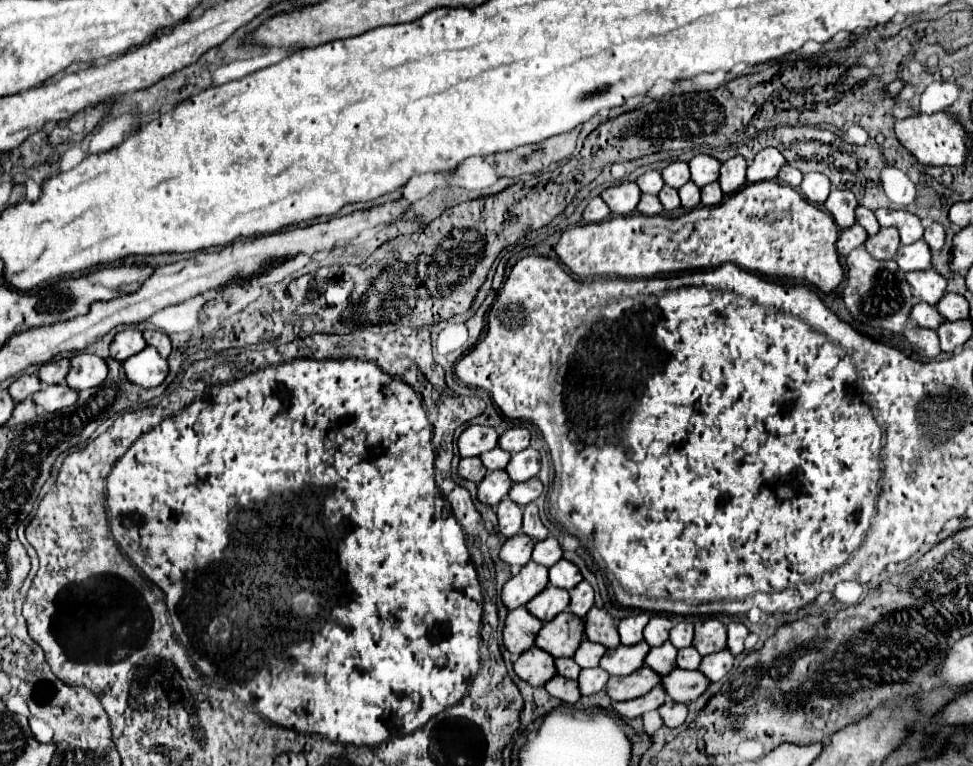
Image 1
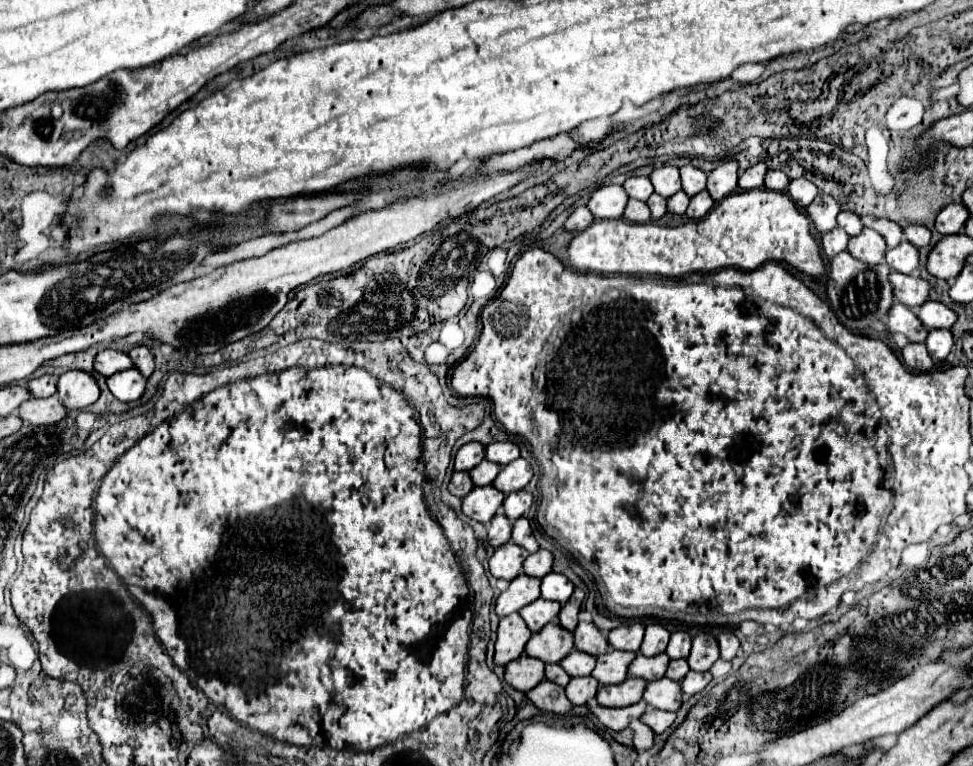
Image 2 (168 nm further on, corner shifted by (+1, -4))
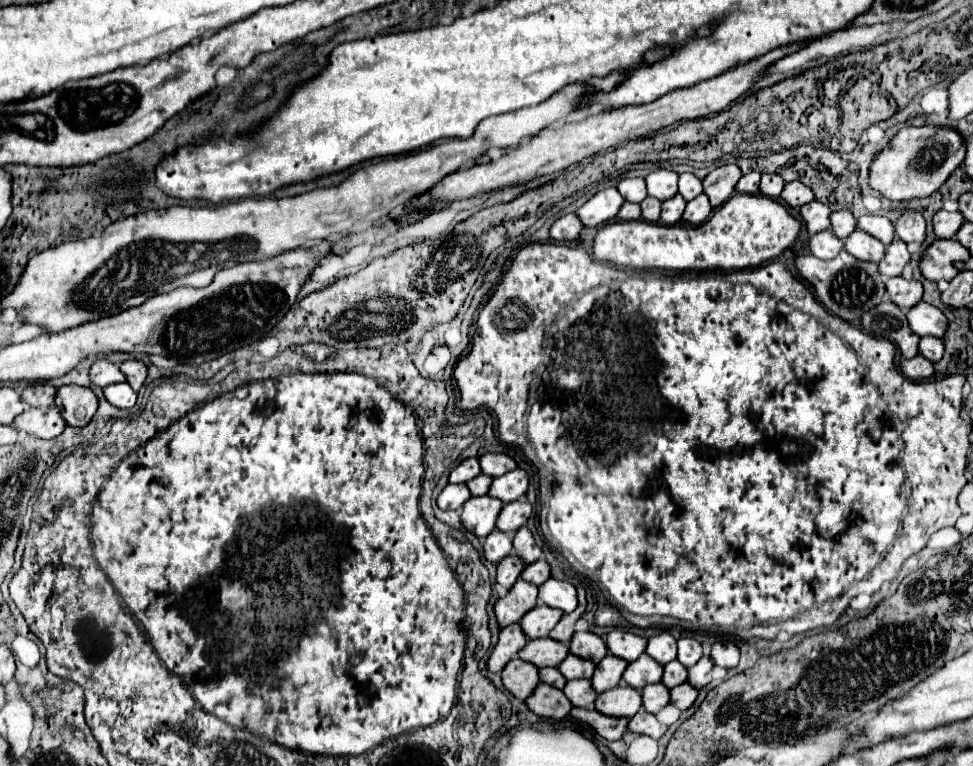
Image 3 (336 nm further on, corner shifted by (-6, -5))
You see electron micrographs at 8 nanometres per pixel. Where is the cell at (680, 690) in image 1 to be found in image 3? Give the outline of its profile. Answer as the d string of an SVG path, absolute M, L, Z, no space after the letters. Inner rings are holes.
M658 682L658 684L650 684L642 690L642 700L644 700L644 708L650 714L658 714L664 706L670 704L670 690Z

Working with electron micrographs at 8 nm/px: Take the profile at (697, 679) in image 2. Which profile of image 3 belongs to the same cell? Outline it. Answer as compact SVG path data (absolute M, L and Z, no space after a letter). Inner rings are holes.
M688 682L680 684L678 688L672 688L672 704L676 704L680 710L686 710L694 704L694 700L698 698L698 690L694 686L690 686Z

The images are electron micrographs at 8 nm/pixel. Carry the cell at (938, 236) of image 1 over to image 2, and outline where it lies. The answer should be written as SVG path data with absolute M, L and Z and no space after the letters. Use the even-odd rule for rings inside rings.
M907 225L907 227L903 227L903 235L915 247L925 247L925 245L929 245L929 239L931 239L931 231L923 225Z

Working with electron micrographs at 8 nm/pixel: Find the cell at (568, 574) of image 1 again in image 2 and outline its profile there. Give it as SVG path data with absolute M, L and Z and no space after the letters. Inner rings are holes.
M549 573L541 579L541 597L547 601L557 601L557 603L567 603L567 599L573 593L573 583L559 573Z

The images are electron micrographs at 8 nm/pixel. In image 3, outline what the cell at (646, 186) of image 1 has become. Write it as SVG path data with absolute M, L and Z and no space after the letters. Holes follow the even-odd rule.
M626 178L618 184L618 192L628 200L628 202L642 202L648 192L646 192L646 182L642 178Z

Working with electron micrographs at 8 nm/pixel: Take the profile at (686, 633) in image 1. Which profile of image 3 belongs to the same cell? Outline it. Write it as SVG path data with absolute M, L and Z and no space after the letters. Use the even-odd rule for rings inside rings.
M680 638L678 640L678 660L690 668L692 664L696 664L702 656L702 644L694 638Z

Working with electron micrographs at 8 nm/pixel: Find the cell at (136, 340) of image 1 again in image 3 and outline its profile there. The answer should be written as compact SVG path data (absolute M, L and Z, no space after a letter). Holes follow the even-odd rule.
M98 358L98 360L92 364L92 368L90 368L90 380L92 380L92 384L104 388L104 386L108 386L108 384L124 382L126 376L122 374L120 366L114 364L112 360L108 360L108 358Z

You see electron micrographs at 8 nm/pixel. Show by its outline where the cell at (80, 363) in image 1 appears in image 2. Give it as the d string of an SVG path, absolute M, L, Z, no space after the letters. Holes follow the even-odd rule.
M67 371L59 377L57 395L69 411L83 409L83 407L93 405L99 399L99 387L91 373Z

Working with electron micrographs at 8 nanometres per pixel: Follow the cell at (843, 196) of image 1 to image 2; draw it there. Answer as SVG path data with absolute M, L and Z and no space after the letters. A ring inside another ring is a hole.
M821 193L807 207L807 217L811 217L811 223L819 233L827 233L837 227L837 213L839 211L841 211L839 203L831 195Z

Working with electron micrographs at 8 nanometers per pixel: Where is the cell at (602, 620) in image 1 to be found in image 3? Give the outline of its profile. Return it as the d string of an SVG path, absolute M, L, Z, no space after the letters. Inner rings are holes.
M576 632L570 640L570 652L580 658L586 658L586 660L600 662L608 654L608 648L606 648L606 642L598 634Z

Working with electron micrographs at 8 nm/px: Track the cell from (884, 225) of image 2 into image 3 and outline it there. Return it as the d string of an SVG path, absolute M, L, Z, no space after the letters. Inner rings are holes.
M860 216L858 228L878 238L884 246L890 246L890 242L894 240L894 224L884 216Z

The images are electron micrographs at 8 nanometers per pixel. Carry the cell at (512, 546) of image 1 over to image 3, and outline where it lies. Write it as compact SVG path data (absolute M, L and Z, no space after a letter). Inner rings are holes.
M508 554L506 558L502 558L498 562L498 574L496 574L496 582L506 586L506 588L512 588L512 584L522 576L522 570L524 570L524 560L516 554Z

